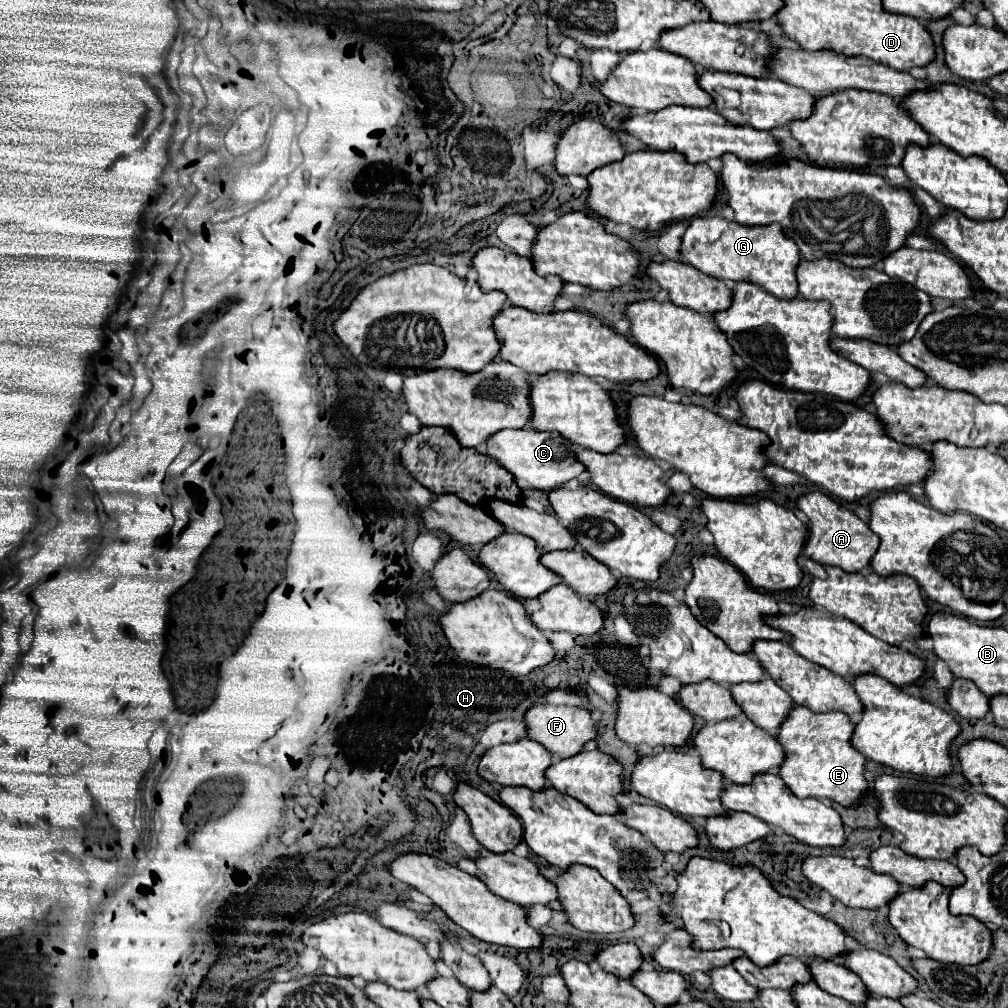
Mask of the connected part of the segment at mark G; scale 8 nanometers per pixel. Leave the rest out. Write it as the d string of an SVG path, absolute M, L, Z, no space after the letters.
M696 216L686 228L680 254L688 264L708 276L728 282L748 280L778 298L794 298L798 294L794 270L800 262L800 254L796 244L780 232L778 224L742 226L722 216Z

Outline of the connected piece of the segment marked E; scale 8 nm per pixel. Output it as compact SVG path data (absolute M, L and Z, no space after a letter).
M794 706L776 736L786 752L778 776L798 798L814 796L830 798L842 806L856 804L860 794L868 790L868 782L864 780L866 758L852 748L850 734L852 720L844 712L816 714L804 706Z

